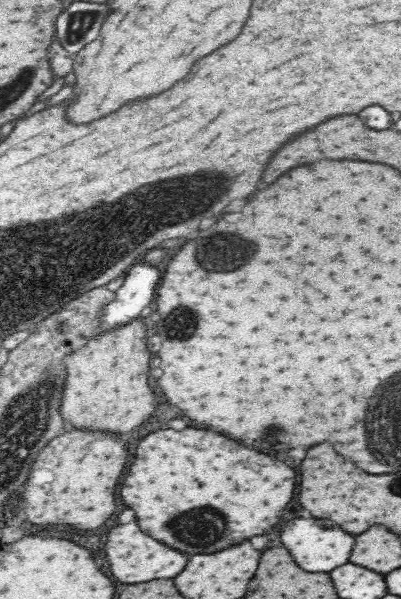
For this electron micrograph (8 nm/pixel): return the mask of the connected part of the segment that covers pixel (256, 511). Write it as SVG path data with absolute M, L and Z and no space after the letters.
M188 427L184 431L164 429L146 435L134 451L134 459L128 467L128 475L124 477L120 495L124 503L136 511L136 519L144 533L172 549L194 555L216 553L254 535L262 535L282 519L294 487L294 469L284 461L252 451L216 431Z

